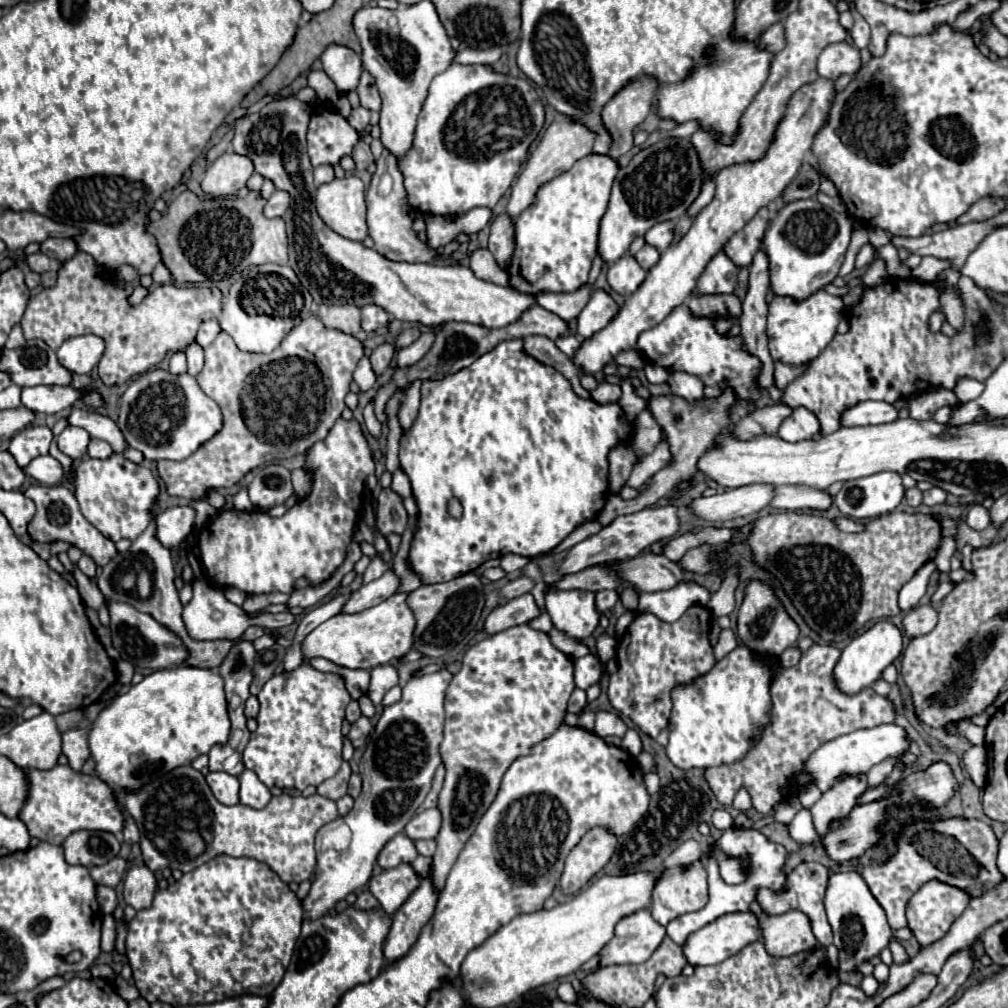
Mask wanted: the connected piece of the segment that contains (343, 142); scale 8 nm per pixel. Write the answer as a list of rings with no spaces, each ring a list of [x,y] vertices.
[[[325,108],[321,114],[313,114],[307,132],[311,164],[339,164],[341,156],[351,154],[357,140],[359,134],[339,112]]]

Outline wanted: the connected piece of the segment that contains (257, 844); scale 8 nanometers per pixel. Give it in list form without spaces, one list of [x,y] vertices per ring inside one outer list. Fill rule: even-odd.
[[[191,764],[177,766],[177,770],[161,776],[161,780],[149,782],[137,794],[125,794],[121,804],[139,826],[143,860],[153,872],[163,868],[191,872],[211,858],[227,854],[265,862],[283,882],[297,884],[313,874],[317,830],[339,816],[335,802],[319,794],[309,798],[289,794],[273,796],[263,810],[253,810],[243,804],[225,806],[217,802],[205,776]]]

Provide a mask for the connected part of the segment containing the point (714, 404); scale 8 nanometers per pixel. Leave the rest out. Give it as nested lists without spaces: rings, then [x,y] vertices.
[[[725,392],[721,398],[717,400],[701,400],[701,402],[693,402],[689,404],[687,400],[679,398],[679,396],[673,396],[673,394],[667,394],[667,396],[653,396],[649,400],[649,410],[653,412],[657,424],[665,430],[667,434],[667,440],[669,440],[669,450],[671,450],[671,462],[661,468],[653,478],[651,478],[651,484],[639,492],[637,498],[633,500],[623,500],[619,494],[615,496],[609,496],[605,506],[601,508],[599,512],[599,522],[603,526],[607,526],[609,522],[613,522],[617,516],[623,516],[623,514],[631,514],[631,512],[637,512],[637,510],[643,510],[651,504],[655,504],[659,498],[667,496],[677,484],[685,482],[685,480],[691,480],[695,474],[697,474],[697,458],[713,444],[715,436],[719,432],[723,432],[729,424],[729,408],[735,404],[735,398],[731,392]]]

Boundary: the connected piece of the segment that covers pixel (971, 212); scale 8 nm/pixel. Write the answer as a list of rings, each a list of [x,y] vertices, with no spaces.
[[[981,198],[965,214],[961,214],[961,218],[957,218],[957,224],[969,224],[969,222],[989,220],[989,218],[997,216],[999,212],[1003,212],[1005,206],[1007,204],[1005,204],[1003,198]]]

